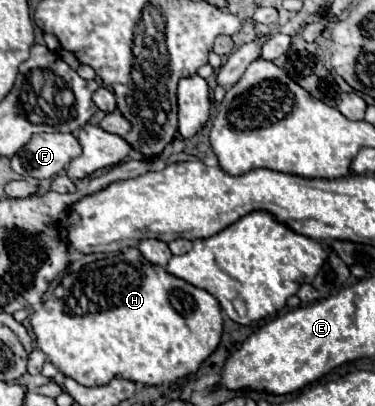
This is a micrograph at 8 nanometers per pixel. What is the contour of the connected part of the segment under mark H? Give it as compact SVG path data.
M136 247L124 249L114 257L114 261L116 263L94 261L84 265L80 271L62 277L52 297L30 315L38 349L46 353L58 371L86 387L110 383L114 377L142 385L164 385L194 373L220 343L220 303L208 291L170 275L160 265L148 263Z

